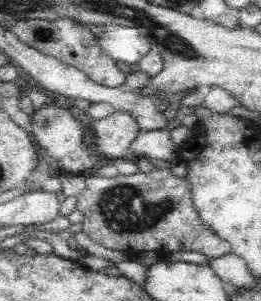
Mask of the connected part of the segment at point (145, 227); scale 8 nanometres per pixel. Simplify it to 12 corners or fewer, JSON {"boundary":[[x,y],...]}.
{"boundary":[[91,175],[81,231],[103,248],[218,258],[189,181]]}

